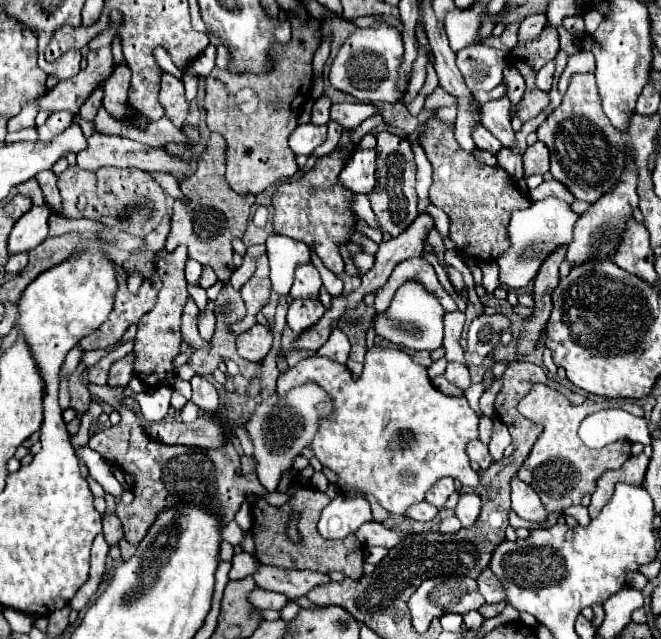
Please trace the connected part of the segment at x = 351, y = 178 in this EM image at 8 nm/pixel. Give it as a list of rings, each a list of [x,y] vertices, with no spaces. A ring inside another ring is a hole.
[[[356,150],[342,170],[340,182],[356,194],[372,194],[376,188],[376,150]]]

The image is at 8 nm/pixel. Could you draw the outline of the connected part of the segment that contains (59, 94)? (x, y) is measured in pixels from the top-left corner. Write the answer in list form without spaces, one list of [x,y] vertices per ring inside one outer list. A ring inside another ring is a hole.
[[[108,46],[96,52],[88,52],[86,58],[88,58],[88,68],[80,72],[76,78],[58,82],[58,86],[52,88],[40,100],[42,110],[48,110],[48,112],[68,110],[76,114],[82,102],[110,76],[114,62],[112,62],[112,52]]]

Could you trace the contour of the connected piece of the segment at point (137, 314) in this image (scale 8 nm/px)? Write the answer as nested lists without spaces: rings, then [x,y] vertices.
[[[116,266],[116,274],[118,274],[118,290],[116,290],[116,298],[114,298],[114,308],[112,308],[108,320],[100,326],[100,330],[96,330],[80,340],[78,346],[84,352],[116,346],[122,340],[128,326],[138,322],[142,318],[142,314],[152,310],[156,304],[158,292],[152,288],[148,278],[144,278],[138,292],[130,292],[126,288],[126,278],[128,278],[126,270],[122,266]]]

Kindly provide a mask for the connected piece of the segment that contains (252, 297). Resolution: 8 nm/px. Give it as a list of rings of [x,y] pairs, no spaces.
[[[266,252],[258,258],[258,270],[254,272],[254,276],[248,280],[248,284],[244,284],[240,288],[240,296],[246,304],[246,318],[238,324],[234,324],[234,334],[242,332],[242,328],[250,328],[256,323],[255,317],[262,306],[268,304],[270,298],[270,278],[268,278],[268,256]]]

